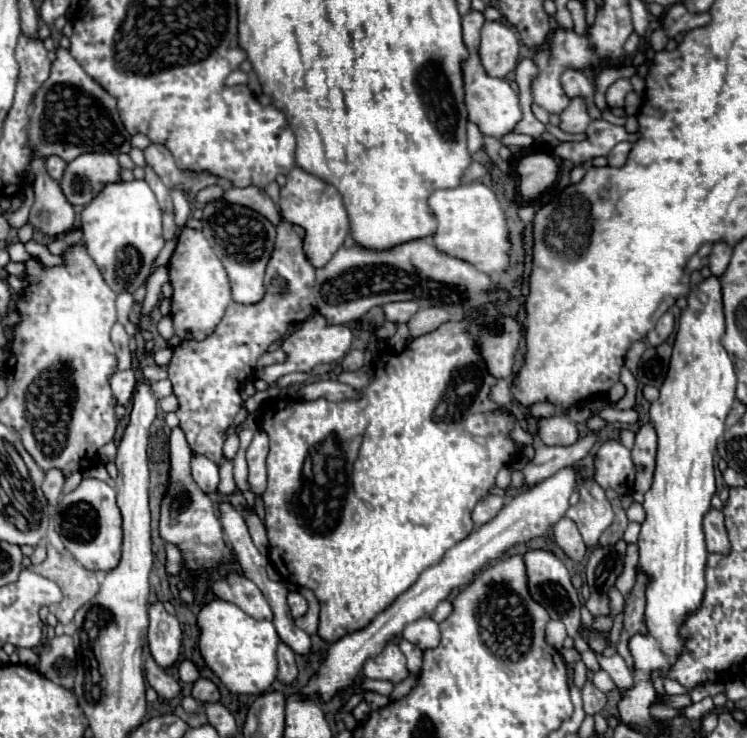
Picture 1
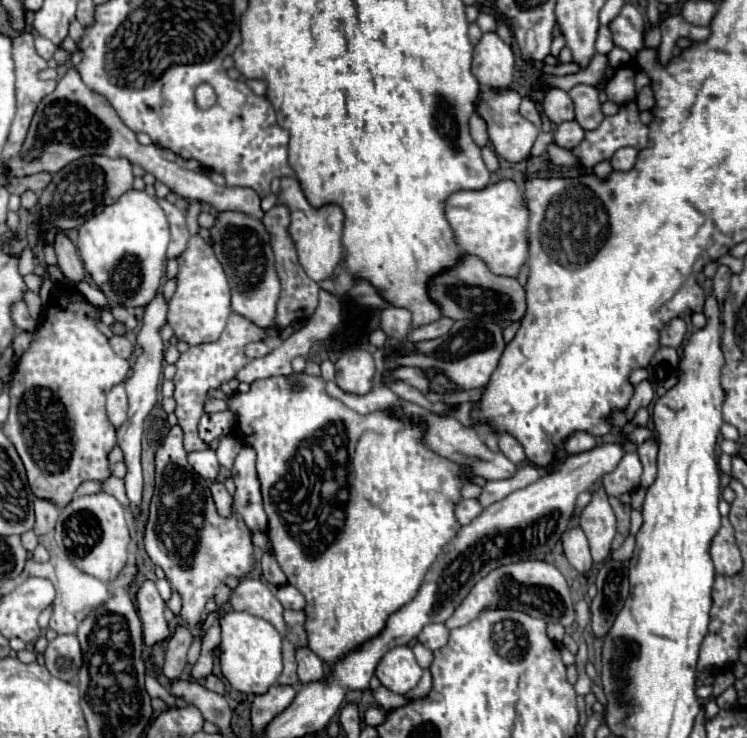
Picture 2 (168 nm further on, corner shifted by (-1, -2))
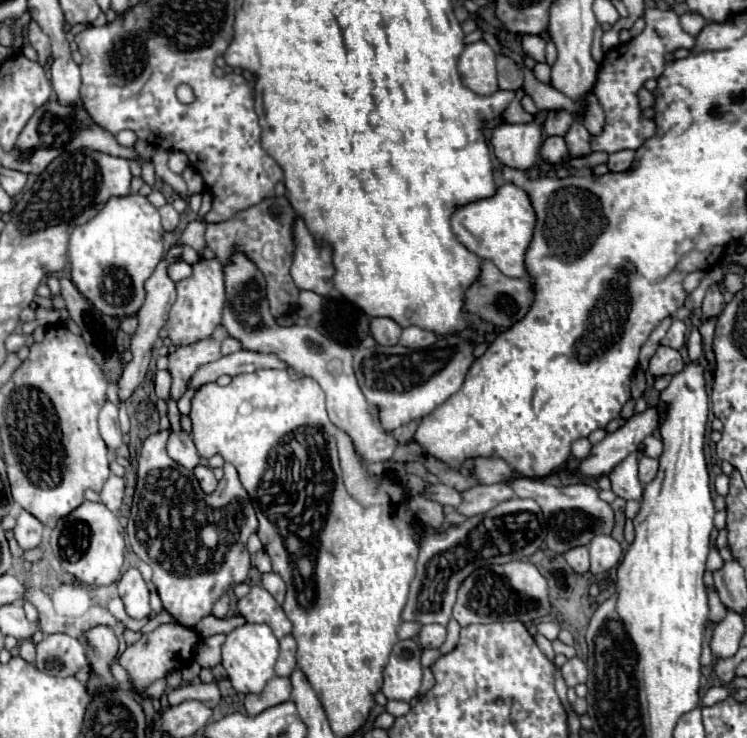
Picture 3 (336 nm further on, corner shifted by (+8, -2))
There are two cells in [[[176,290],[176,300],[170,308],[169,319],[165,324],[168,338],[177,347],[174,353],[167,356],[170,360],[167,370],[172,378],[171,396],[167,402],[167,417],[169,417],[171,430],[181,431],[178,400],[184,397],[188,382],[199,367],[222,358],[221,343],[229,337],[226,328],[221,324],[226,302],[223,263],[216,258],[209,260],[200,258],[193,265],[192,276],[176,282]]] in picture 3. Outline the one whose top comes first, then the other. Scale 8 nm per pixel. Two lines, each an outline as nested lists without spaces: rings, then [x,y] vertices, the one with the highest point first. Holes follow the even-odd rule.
[[[200,258],[193,265],[191,277],[176,282],[177,296],[170,308],[169,319],[165,324],[168,338],[174,346],[183,347],[207,339],[221,325],[226,302],[225,276],[223,263],[213,258]]]
[[[221,324],[207,339],[202,339],[202,341],[190,345],[183,345],[183,347],[176,348],[174,353],[168,354],[170,364],[167,370],[170,372],[172,385],[171,396],[167,402],[167,417],[169,417],[171,430],[181,431],[181,414],[177,402],[184,397],[190,378],[202,365],[222,358],[221,343],[226,337],[229,337],[229,333]]]

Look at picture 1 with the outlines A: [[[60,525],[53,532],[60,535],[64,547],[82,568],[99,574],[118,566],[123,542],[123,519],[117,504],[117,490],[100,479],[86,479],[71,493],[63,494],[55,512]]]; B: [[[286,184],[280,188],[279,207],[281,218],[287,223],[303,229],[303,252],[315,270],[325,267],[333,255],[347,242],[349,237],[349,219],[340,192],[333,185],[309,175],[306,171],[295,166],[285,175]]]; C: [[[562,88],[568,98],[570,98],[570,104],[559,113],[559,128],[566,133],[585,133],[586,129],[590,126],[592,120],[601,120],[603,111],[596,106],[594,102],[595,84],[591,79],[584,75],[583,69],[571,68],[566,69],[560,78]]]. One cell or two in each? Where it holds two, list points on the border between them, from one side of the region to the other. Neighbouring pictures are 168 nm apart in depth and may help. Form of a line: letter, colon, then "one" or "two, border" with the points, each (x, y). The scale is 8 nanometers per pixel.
A: one
B: one
C: two, border (570, 100), (575, 97), (581, 98), (585, 103), (587, 113), (593, 119)

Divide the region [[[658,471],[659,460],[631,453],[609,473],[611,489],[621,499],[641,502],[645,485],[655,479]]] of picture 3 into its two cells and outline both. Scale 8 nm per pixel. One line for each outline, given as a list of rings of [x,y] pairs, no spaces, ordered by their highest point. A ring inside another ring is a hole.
[[[631,453],[609,473],[611,489],[617,497],[641,502],[645,486],[639,481],[639,453]]]
[[[638,455],[639,481],[642,486],[648,485],[655,479],[659,471],[659,460],[646,455]]]

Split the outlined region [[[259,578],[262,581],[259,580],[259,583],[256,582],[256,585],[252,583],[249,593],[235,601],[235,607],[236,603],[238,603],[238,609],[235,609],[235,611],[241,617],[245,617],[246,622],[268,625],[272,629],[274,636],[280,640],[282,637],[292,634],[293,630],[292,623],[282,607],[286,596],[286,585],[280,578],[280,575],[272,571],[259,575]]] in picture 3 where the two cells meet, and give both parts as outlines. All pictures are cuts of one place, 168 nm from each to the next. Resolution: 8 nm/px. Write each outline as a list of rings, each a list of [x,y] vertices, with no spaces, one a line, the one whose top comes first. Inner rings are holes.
[[[270,571],[259,575],[259,578],[262,579],[262,581],[259,580],[260,585],[270,592],[278,604],[283,604],[286,596],[286,585],[280,575]]]
[[[252,583],[249,593],[235,601],[235,607],[236,603],[236,613],[245,617],[246,622],[268,625],[278,640],[292,634],[293,626],[284,613],[282,604],[278,604],[260,583]]]

